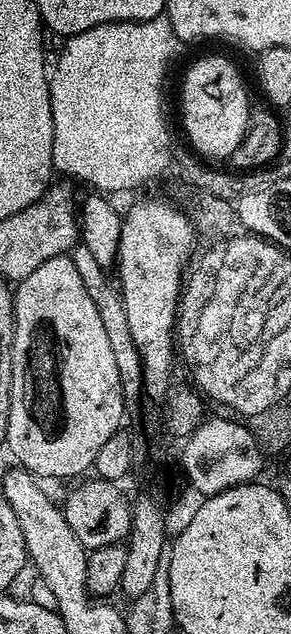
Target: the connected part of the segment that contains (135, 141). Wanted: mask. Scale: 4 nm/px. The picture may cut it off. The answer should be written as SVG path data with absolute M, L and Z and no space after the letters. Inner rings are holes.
M165 17L140 21L139 23L101 23L92 29L84 29L84 33L76 33L65 40L62 52L58 55L58 64L53 64L49 72L50 100L52 101L52 161L54 170L59 176L69 177L71 180L79 179L87 183L90 189L98 193L111 193L110 191L126 191L129 187L138 187L157 175L167 174L172 163L172 142L170 131L166 128L166 119L162 116L162 78L166 75L166 66L174 55L174 46L180 43L174 34L170 20Z

